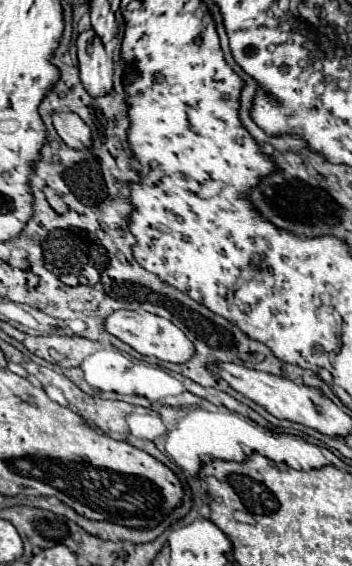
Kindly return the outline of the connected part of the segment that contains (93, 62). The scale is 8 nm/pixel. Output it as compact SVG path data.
M88 30L78 36L76 46L80 60L80 78L86 92L92 98L110 94L114 88L114 64L106 54L100 38L94 34L94 30Z

